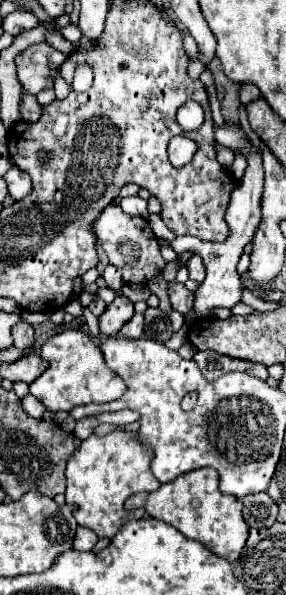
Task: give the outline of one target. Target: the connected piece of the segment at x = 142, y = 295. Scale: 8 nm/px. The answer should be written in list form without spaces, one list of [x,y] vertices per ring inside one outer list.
[[[124,285],[122,293],[130,299],[130,301],[146,301],[150,297],[150,289],[148,285]]]

